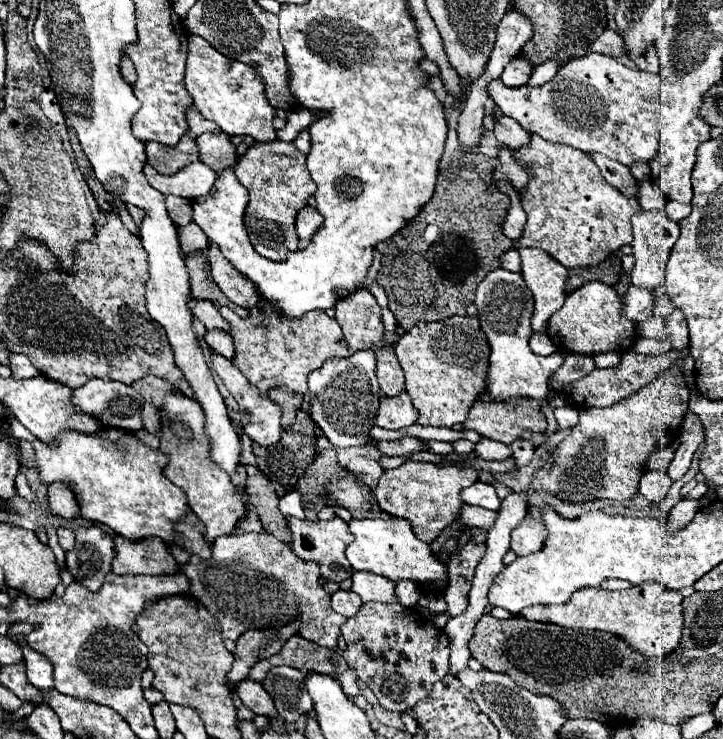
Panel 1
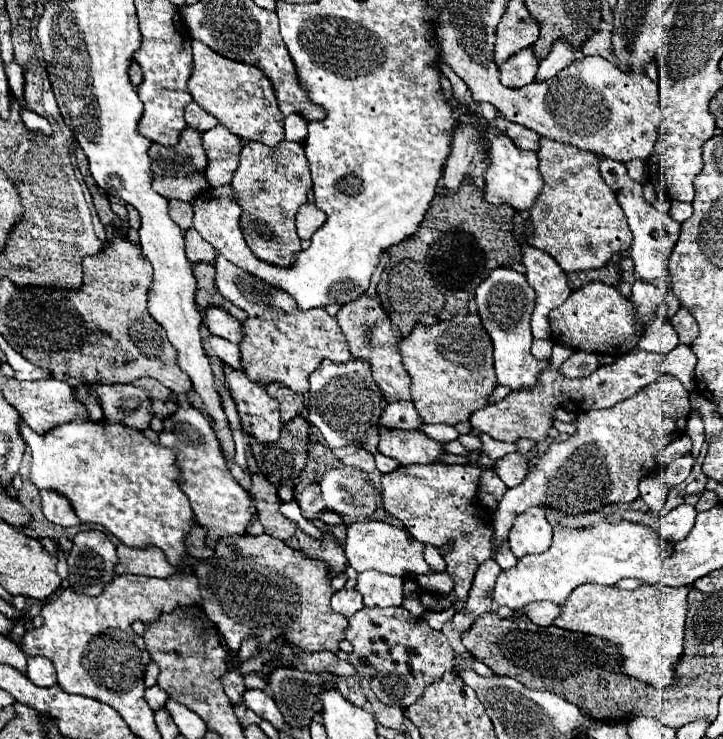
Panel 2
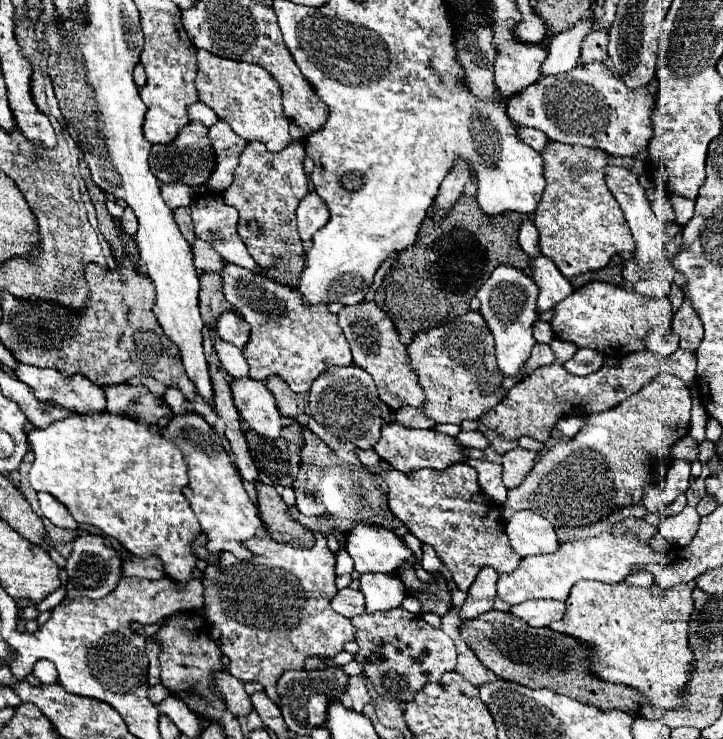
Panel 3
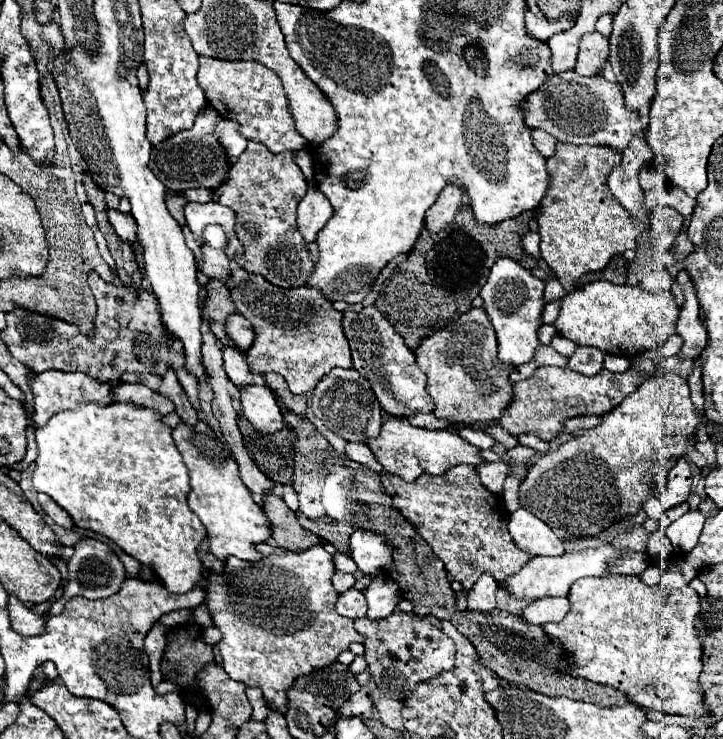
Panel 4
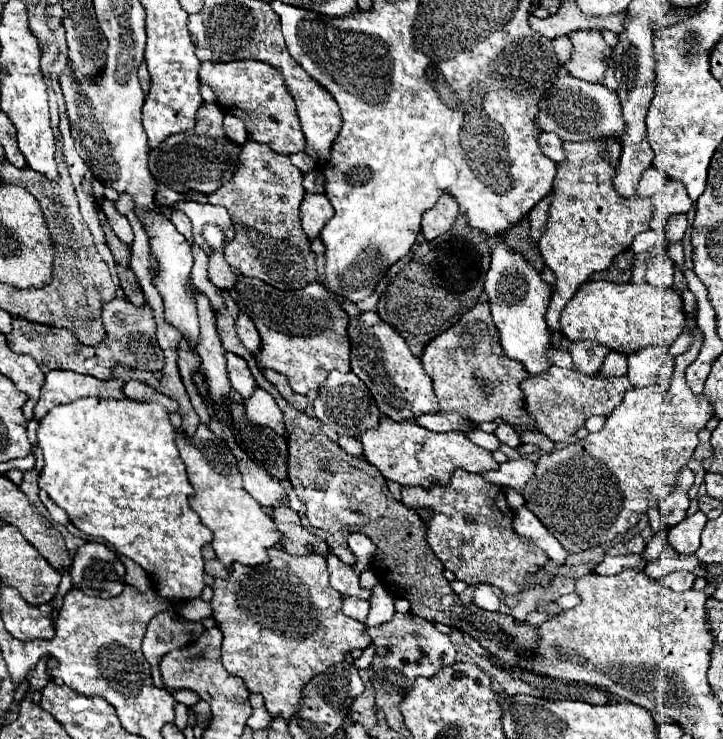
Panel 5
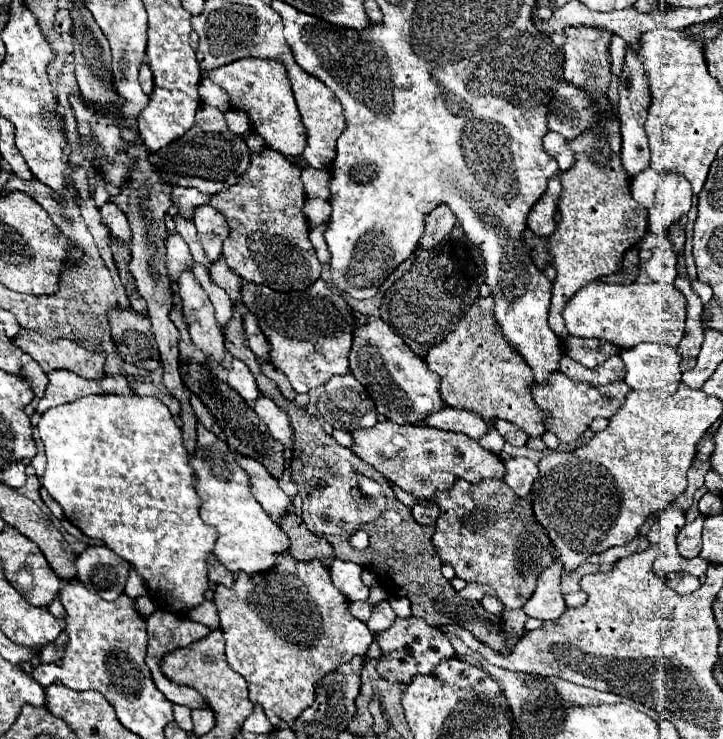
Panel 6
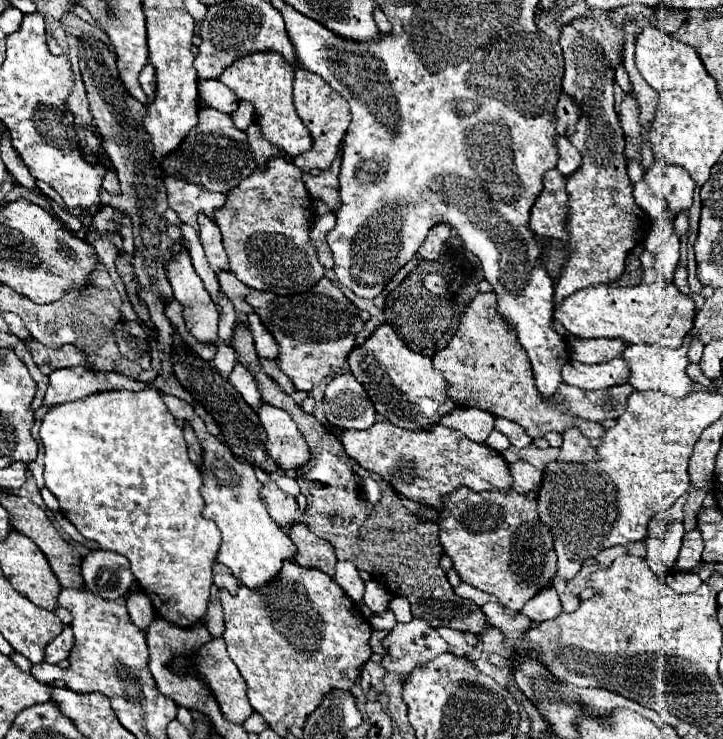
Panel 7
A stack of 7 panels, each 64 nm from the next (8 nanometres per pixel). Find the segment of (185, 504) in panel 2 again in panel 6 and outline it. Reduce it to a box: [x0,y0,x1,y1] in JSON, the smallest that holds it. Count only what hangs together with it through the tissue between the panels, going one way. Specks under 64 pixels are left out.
[40,394,216,614]

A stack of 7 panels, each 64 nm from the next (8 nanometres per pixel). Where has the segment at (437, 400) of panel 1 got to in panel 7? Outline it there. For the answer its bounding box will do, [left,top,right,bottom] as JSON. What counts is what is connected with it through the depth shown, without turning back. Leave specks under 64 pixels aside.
[432,292,604,440]

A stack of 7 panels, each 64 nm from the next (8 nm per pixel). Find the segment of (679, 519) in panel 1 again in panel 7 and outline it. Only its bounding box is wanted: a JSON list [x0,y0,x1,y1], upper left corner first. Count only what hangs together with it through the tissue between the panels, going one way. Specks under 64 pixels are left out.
[678,528,702,572]

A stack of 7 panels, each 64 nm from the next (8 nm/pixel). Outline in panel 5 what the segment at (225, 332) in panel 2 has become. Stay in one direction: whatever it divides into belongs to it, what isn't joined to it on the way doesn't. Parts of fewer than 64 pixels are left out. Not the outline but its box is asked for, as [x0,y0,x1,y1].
[236,314,260,354]

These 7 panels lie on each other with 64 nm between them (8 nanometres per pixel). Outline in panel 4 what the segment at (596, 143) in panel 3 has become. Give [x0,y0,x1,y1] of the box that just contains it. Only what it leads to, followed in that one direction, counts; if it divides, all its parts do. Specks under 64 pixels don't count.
[524,70,646,152]

